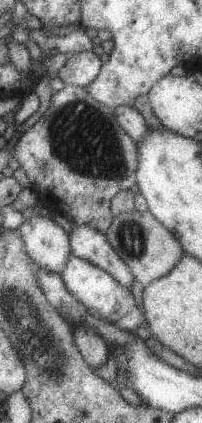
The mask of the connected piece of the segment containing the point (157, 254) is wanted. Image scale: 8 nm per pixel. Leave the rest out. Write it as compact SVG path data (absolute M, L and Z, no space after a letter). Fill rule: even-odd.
M149 211L128 212L114 215L112 225L106 233L109 244L118 257L128 266L133 278L144 286L164 277L179 263L185 254L181 243Z

